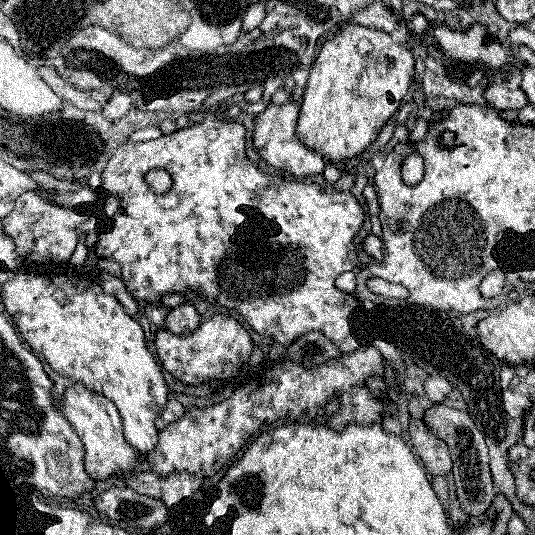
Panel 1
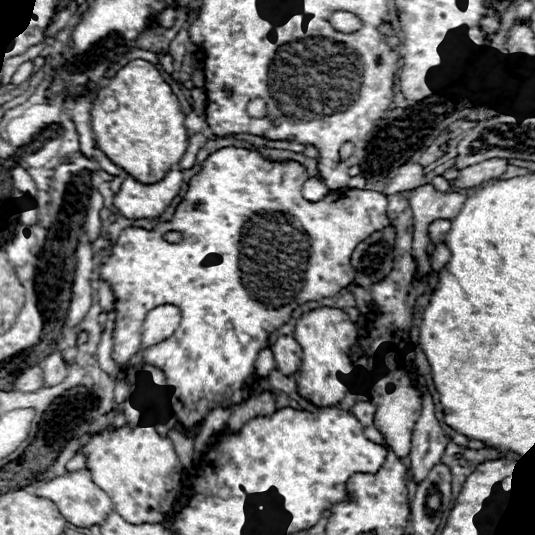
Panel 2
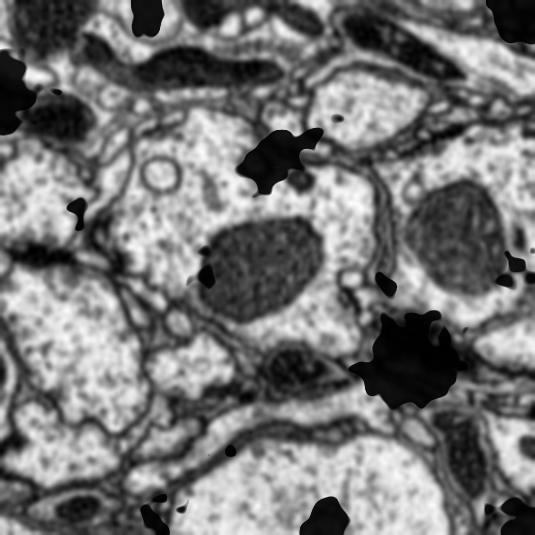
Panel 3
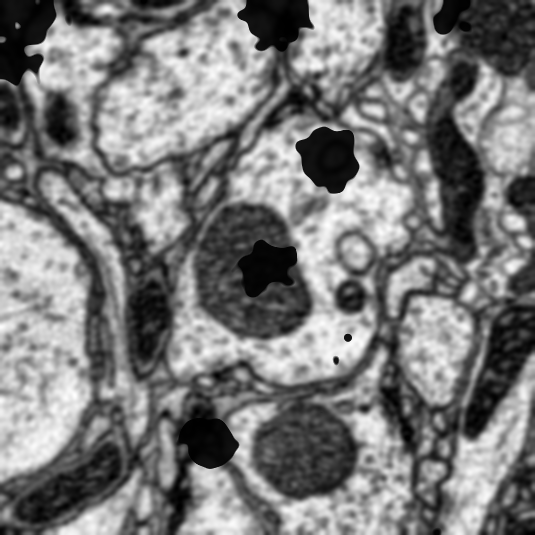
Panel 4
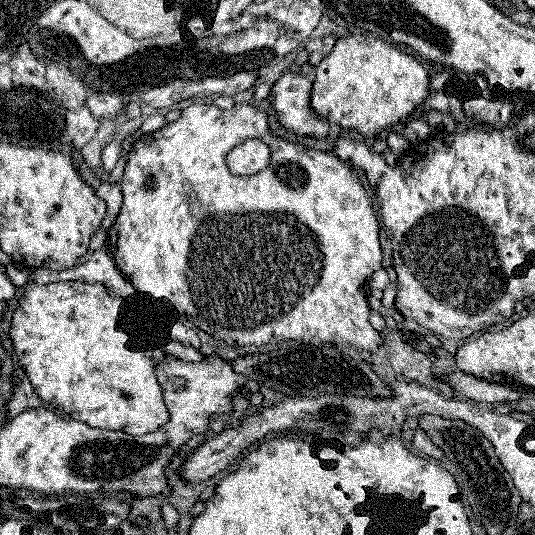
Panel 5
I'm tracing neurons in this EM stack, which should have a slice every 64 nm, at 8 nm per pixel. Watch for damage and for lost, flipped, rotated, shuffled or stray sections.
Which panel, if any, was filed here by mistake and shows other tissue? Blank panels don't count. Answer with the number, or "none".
none

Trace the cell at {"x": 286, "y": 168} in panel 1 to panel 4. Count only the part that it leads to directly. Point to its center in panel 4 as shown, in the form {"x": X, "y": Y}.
{"x": 416, "y": 275}

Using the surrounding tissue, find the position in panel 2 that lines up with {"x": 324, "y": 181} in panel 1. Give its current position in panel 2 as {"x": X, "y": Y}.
{"x": 193, "y": 178}

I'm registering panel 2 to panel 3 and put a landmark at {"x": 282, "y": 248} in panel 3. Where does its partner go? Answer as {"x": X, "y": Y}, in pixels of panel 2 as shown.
{"x": 263, "y": 235}

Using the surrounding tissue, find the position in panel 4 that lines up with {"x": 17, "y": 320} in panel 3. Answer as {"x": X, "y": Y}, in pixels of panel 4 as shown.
{"x": 224, "y": 18}

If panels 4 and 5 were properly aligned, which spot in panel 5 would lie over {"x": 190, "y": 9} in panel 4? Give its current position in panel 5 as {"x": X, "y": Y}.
{"x": 20, "y": 358}

